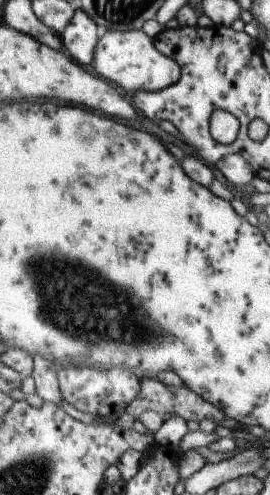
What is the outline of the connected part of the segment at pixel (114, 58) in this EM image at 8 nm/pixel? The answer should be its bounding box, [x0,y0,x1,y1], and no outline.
[91,29,180,97]

